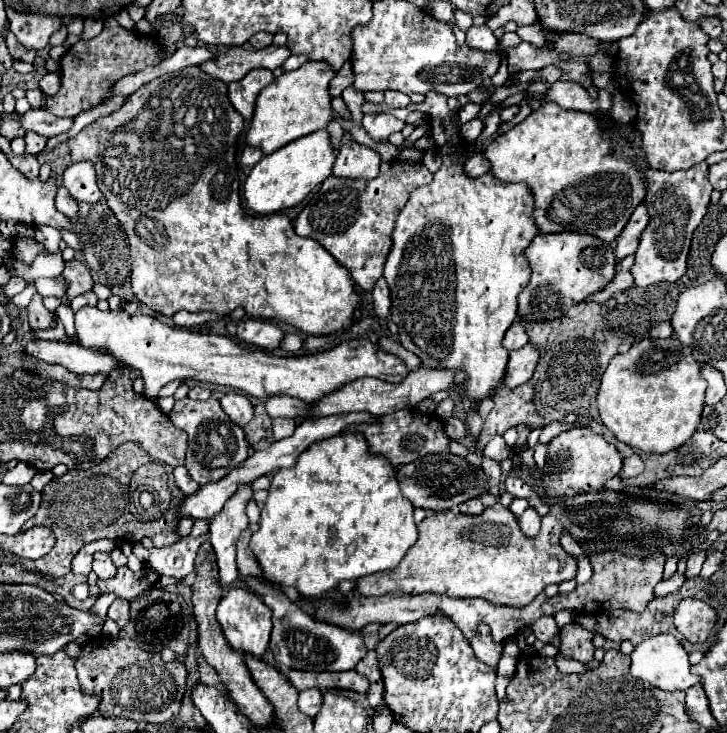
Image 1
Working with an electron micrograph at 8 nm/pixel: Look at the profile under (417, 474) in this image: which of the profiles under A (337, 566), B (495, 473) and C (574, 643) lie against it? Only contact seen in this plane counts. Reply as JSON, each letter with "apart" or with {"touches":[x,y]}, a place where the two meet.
{"A":{"touches":[401,491]},"B":{"touches":[487,477]},"C":"apart"}

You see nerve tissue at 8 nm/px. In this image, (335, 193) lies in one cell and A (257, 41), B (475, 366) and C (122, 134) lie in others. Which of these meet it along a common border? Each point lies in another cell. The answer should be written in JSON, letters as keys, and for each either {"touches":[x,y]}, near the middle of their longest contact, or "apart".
{"A":"apart","B":{"touches":[396,218]},"C":{"touches":[328,253]}}

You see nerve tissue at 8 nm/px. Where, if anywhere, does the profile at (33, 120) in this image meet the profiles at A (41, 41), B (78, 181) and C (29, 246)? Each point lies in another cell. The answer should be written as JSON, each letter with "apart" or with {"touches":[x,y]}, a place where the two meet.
{"A":"apart","B":"apart","C":"apart"}

